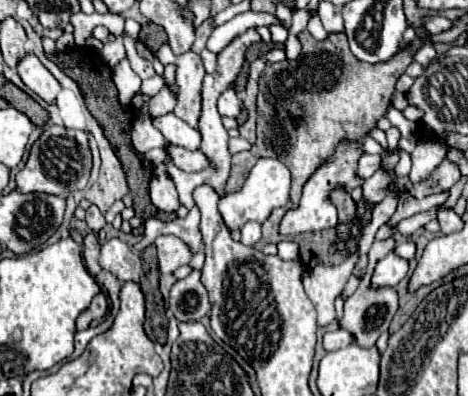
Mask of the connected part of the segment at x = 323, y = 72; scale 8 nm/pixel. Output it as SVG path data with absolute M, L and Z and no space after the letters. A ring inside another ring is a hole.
M300 32L302 54L294 62L268 64L260 78L258 92L258 142L248 150L232 156L232 172L226 190L240 190L258 158L278 158L292 172L290 208L298 208L302 186L308 178L334 154L340 142L360 142L368 136L376 122L386 114L394 84L412 62L412 54L420 48L420 40L414 40L412 50L400 50L390 62L370 66L356 62L348 48L344 34L330 34L324 42L314 40L310 32ZM290 114L302 114L300 126L290 122Z

